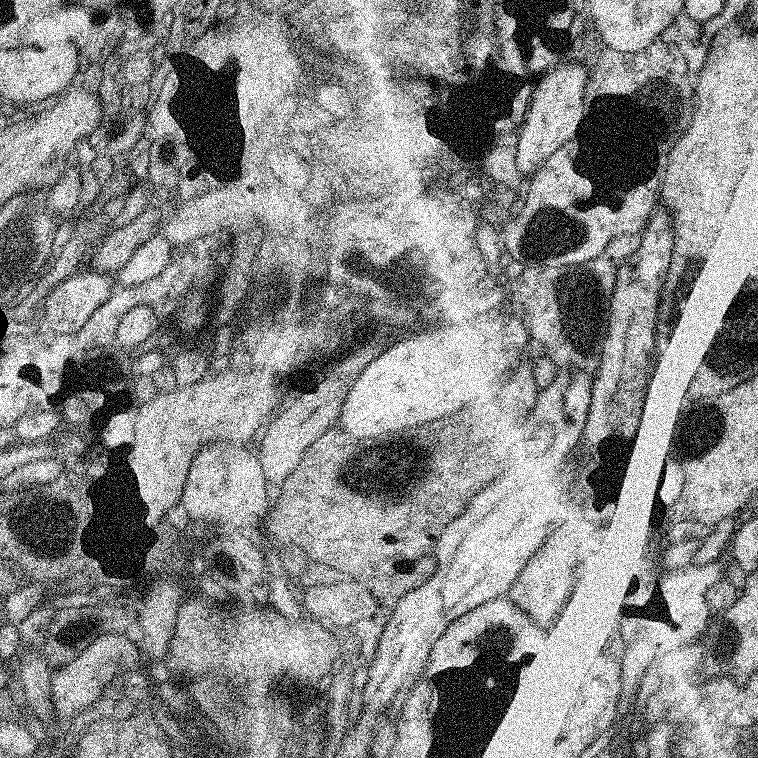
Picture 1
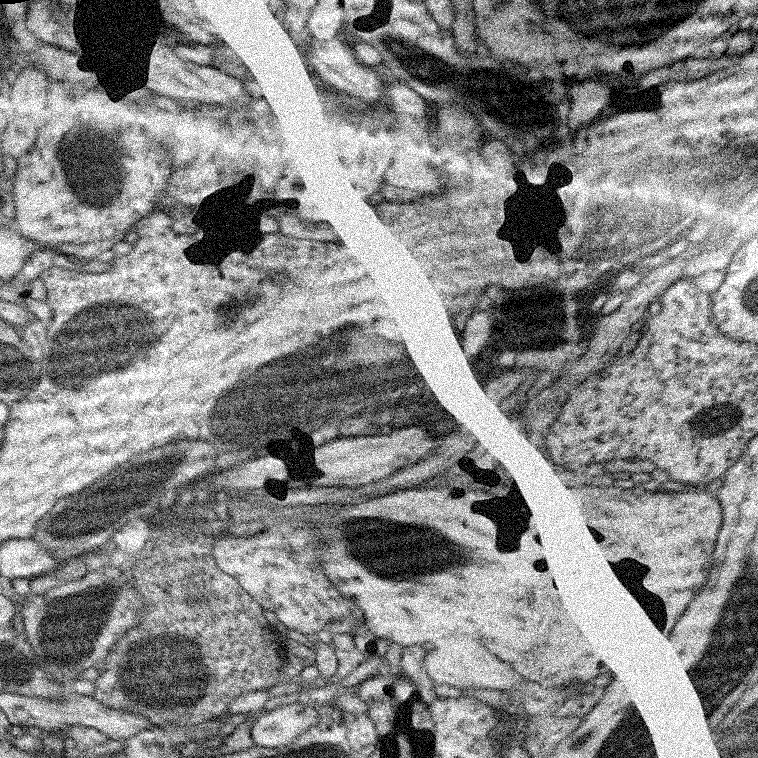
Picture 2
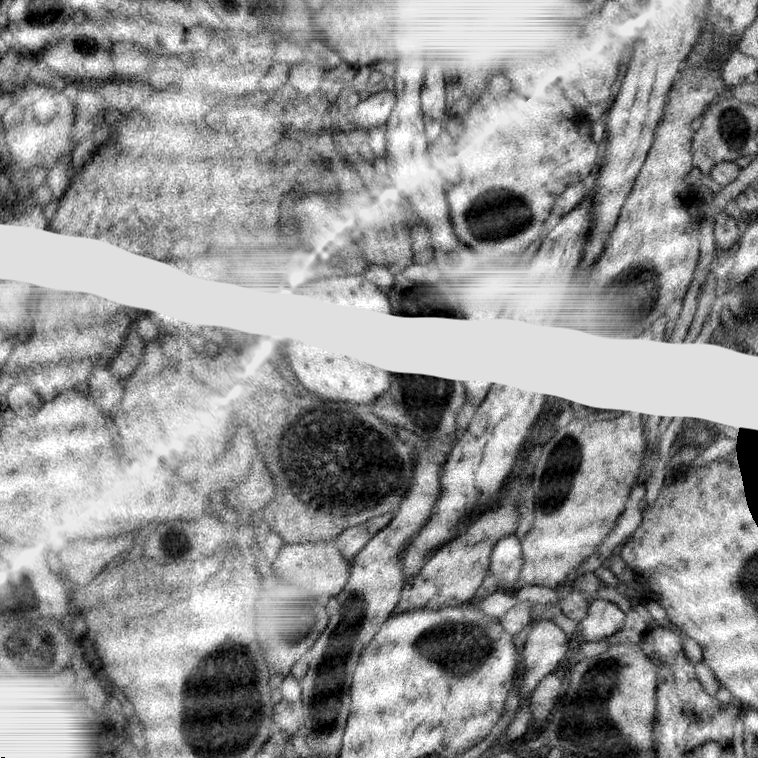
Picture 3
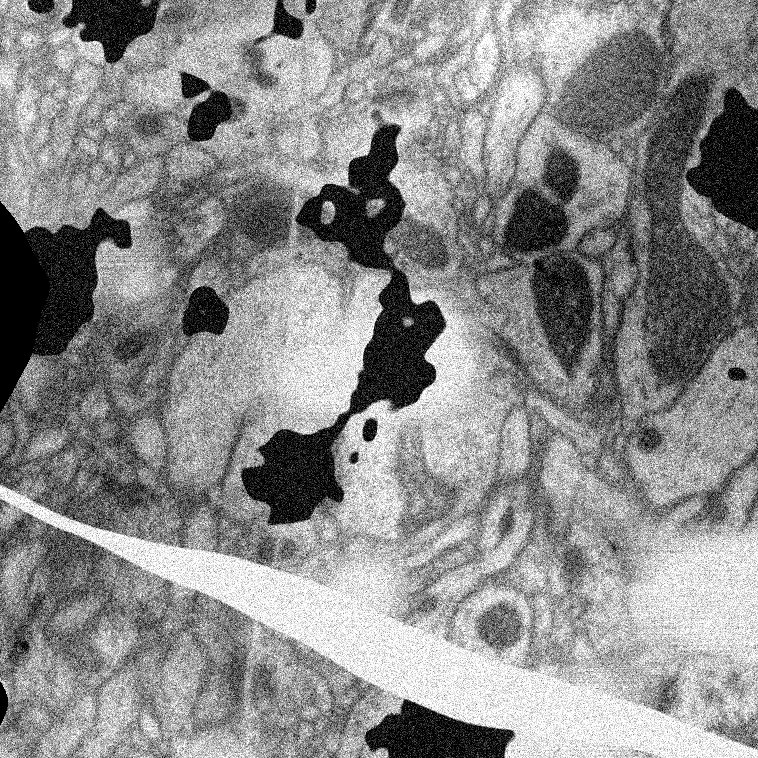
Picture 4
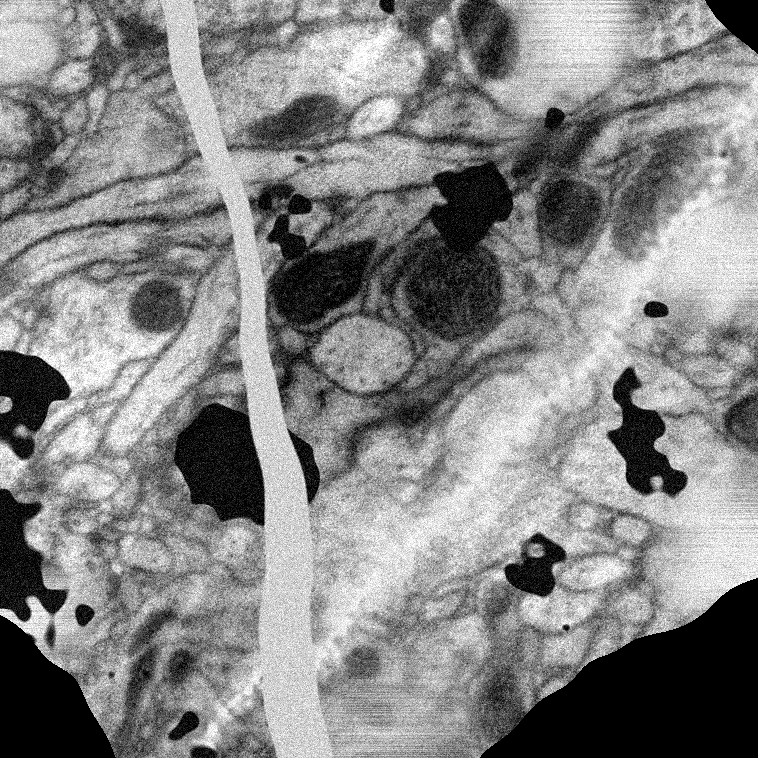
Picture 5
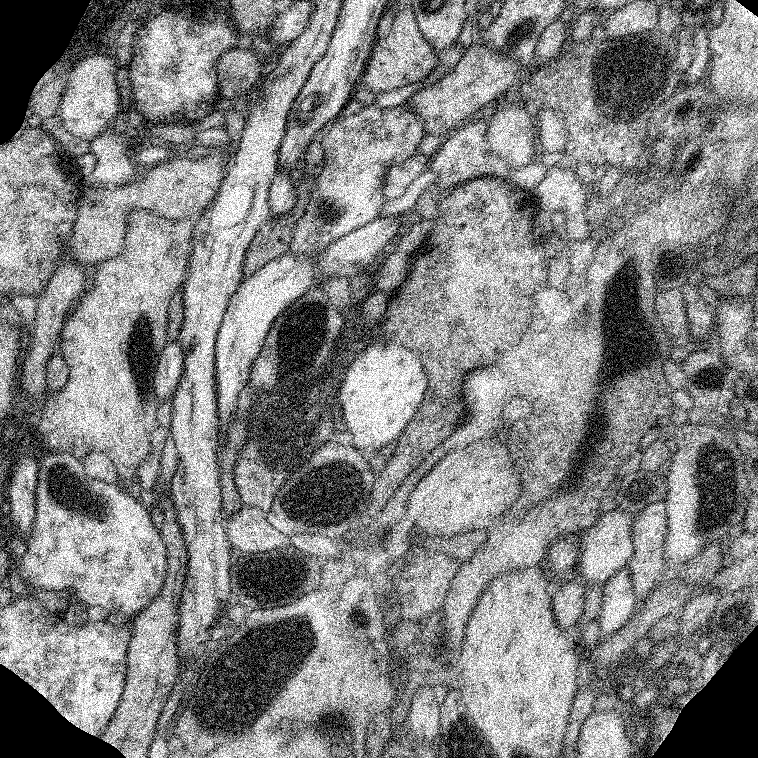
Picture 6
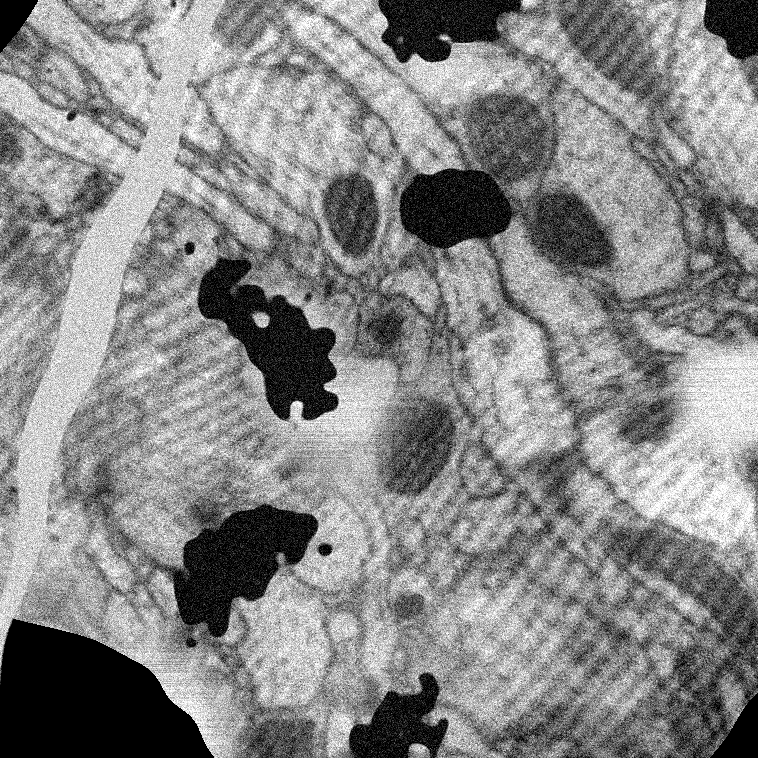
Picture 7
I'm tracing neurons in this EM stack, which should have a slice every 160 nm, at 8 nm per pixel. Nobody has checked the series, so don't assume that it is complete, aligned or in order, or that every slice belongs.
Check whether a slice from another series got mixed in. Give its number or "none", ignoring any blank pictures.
2

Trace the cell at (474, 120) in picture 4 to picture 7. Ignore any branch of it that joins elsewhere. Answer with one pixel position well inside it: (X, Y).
(249, 191)

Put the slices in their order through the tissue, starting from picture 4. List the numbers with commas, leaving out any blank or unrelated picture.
4, 1, 7, 3, 5, 6

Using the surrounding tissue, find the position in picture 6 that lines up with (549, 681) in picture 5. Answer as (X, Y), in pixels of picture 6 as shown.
(730, 533)

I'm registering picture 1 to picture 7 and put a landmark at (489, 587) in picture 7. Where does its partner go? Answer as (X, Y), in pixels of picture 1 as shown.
(293, 616)

